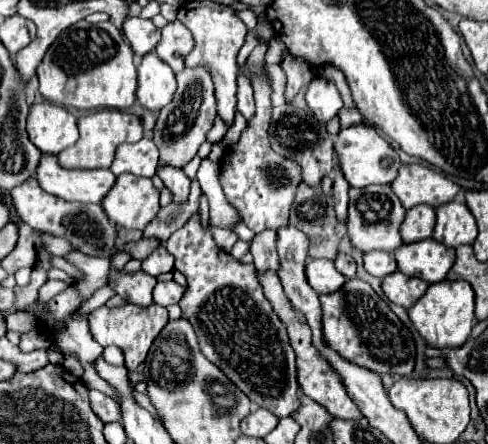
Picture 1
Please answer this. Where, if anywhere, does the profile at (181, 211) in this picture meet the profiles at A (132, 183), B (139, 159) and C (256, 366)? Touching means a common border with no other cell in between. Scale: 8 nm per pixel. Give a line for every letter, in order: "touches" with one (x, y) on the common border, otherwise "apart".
A: touches (152, 219)
B: apart
C: touches (182, 226)

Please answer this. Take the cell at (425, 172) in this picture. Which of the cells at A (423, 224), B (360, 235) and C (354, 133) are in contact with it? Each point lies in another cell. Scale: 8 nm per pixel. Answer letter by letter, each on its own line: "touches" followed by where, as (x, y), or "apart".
A: touches (422, 203)
B: touches (398, 197)
C: touches (397, 174)

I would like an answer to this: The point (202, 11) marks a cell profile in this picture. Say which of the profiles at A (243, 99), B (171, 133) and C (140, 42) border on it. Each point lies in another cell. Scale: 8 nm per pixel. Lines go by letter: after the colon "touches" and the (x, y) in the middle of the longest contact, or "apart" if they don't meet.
A: touches (236, 91)
B: touches (211, 80)
C: apart

